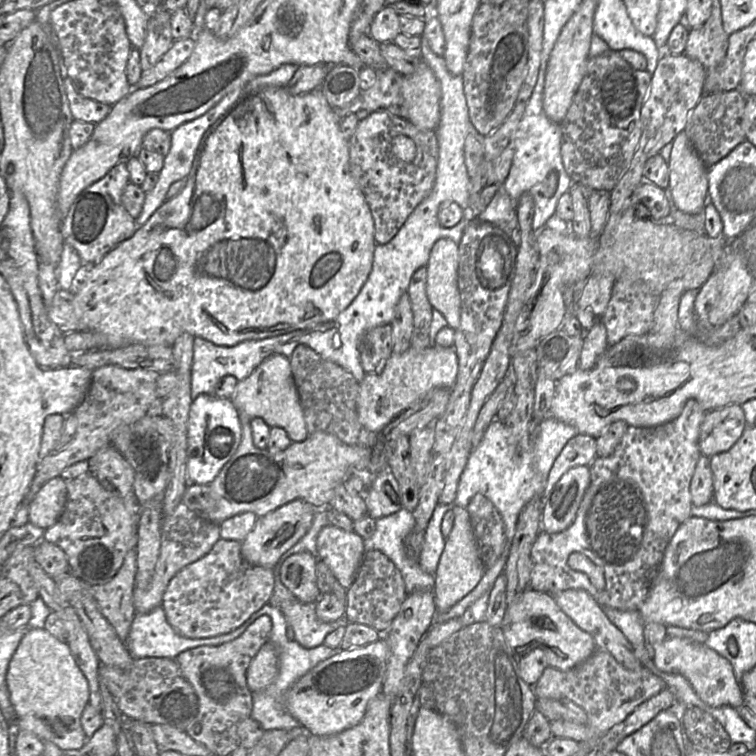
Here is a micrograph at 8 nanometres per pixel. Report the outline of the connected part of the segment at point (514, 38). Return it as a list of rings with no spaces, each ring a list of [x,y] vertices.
[[[481,3],[472,19],[469,48],[461,77],[470,122],[483,137],[497,129],[511,113],[525,75],[528,52],[526,23],[510,25],[502,19],[500,6]]]

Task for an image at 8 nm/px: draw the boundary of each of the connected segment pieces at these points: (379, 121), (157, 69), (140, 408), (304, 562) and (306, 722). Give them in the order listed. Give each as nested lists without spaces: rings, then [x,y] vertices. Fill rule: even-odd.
[[[379,109],[359,120],[348,141],[350,171],[371,210],[375,242],[385,244],[434,186],[439,157],[436,133],[421,130],[408,120]],[[399,135],[407,136],[415,144],[415,157],[410,162],[400,160],[391,151],[391,142]]]
[[[194,36],[185,39],[174,40],[170,49],[149,70],[142,71],[140,80],[136,84],[138,88],[152,86],[171,72],[181,66],[192,54],[195,47]]]
[[[106,365],[93,370],[89,390],[74,410],[77,419],[75,436],[69,443],[60,445],[39,461],[31,488],[40,489],[47,481],[61,476],[68,466],[89,460],[99,449],[110,444],[111,433],[117,427],[134,423],[145,416],[157,398],[158,376],[159,373],[153,370],[128,369],[117,365]]]
[[[300,552],[281,564],[279,576],[282,584],[302,603],[317,602],[321,596],[317,587],[317,562],[311,553]]]
[[[383,636],[366,646],[340,651],[295,682],[283,697],[283,707],[309,735],[331,736],[348,730],[361,722],[368,703],[382,694],[387,658]]]

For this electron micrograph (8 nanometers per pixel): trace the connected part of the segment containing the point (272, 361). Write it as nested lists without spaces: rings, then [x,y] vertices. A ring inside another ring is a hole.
[[[282,354],[268,356],[248,377],[238,381],[230,399],[237,410],[241,414],[246,414],[250,419],[260,417],[269,427],[283,428],[292,442],[304,441],[309,436],[290,361]]]

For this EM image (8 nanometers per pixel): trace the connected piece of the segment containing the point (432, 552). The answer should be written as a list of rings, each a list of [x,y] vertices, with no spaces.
[[[438,503],[425,530],[423,546],[418,561],[422,570],[431,575],[436,573],[446,542],[446,538],[441,532],[442,519],[445,513],[451,509],[453,509],[453,504]]]

